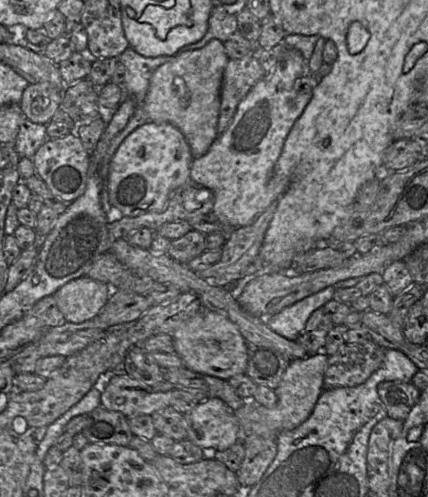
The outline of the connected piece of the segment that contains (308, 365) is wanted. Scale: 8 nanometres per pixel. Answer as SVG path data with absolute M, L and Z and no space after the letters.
M325 353L308 355L302 359L290 361L278 387L274 389L278 401L274 408L267 408L254 401L247 401L244 406L235 410L235 416L244 434L255 434L284 430L293 430L311 415L321 393L324 390L324 374L328 356Z

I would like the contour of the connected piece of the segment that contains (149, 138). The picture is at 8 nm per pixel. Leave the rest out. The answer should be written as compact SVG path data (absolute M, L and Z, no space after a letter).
M148 121L120 144L109 166L109 200L124 216L163 211L172 192L190 178L191 149L182 132L170 123Z

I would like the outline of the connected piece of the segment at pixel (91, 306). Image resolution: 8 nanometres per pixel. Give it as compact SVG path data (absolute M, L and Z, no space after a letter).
M83 275L64 284L52 296L66 322L82 323L98 315L112 290L108 284Z

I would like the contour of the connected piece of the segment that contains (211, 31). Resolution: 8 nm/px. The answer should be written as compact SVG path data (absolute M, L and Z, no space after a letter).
M210 15L208 20L208 29L203 38L194 44L183 47L175 55L179 55L186 51L201 49L212 39L218 39L222 43L226 41L234 41L238 45L250 49L253 52L258 49L257 42L247 40L240 33L236 15L227 15L223 19L217 19L216 16Z

